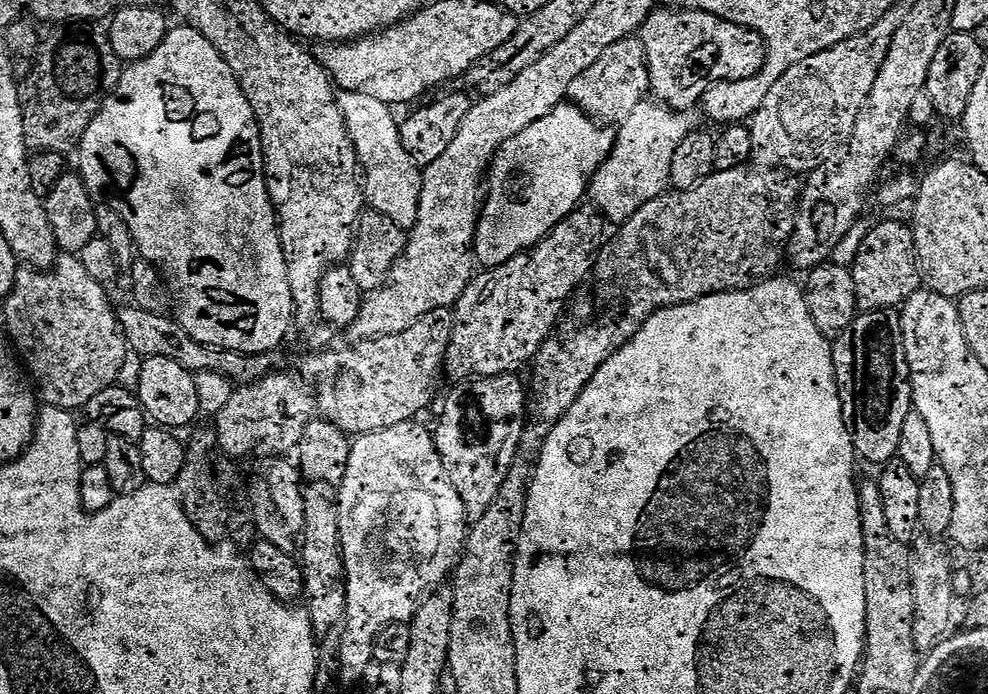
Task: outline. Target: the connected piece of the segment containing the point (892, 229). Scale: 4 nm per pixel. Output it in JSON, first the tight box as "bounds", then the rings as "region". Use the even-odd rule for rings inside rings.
{"bounds":[850,220,923,315],"region":[[[888,220],[865,233],[859,250],[853,259],[850,275],[855,283],[857,311],[863,315],[876,312],[892,312],[903,307],[914,293],[921,291],[923,273],[915,258],[912,229],[898,220]]]}

